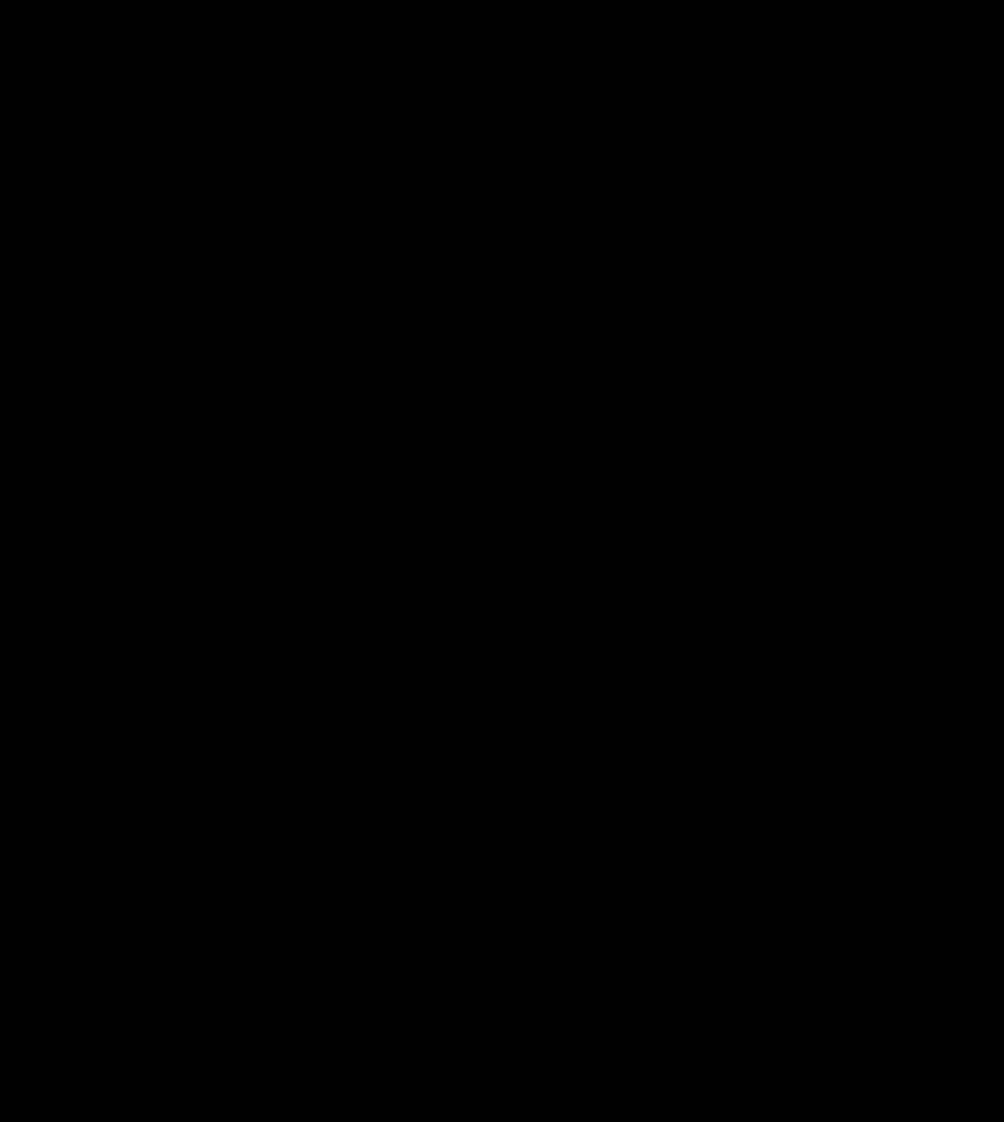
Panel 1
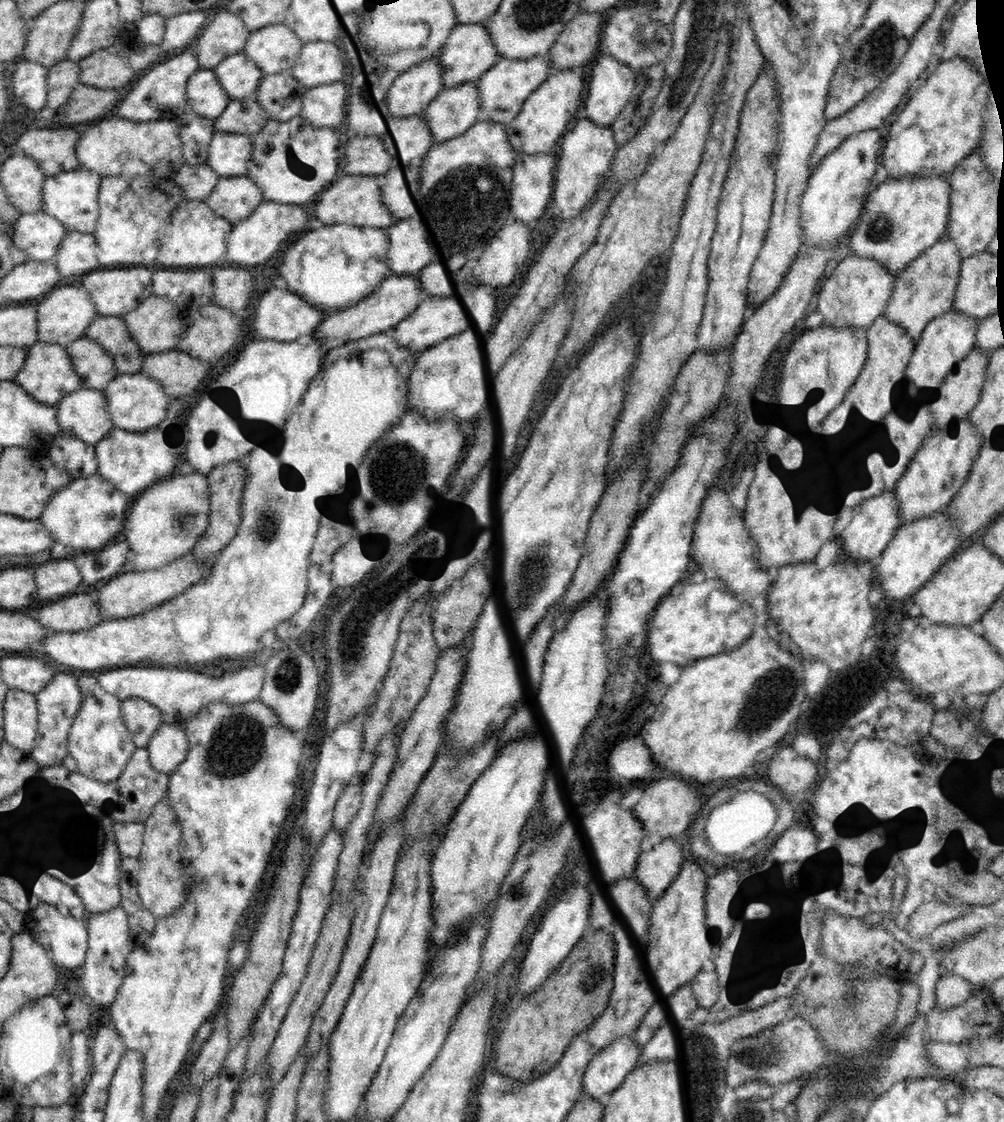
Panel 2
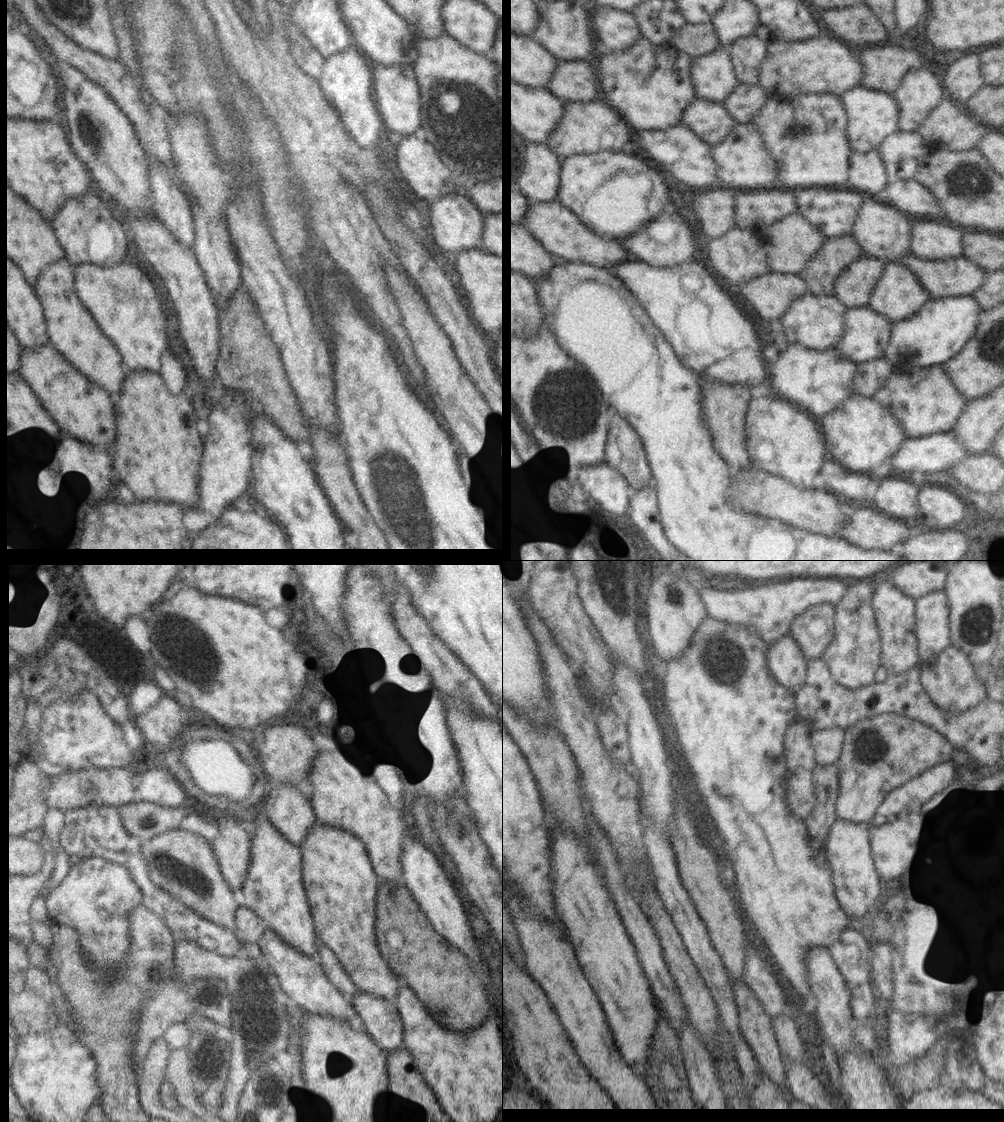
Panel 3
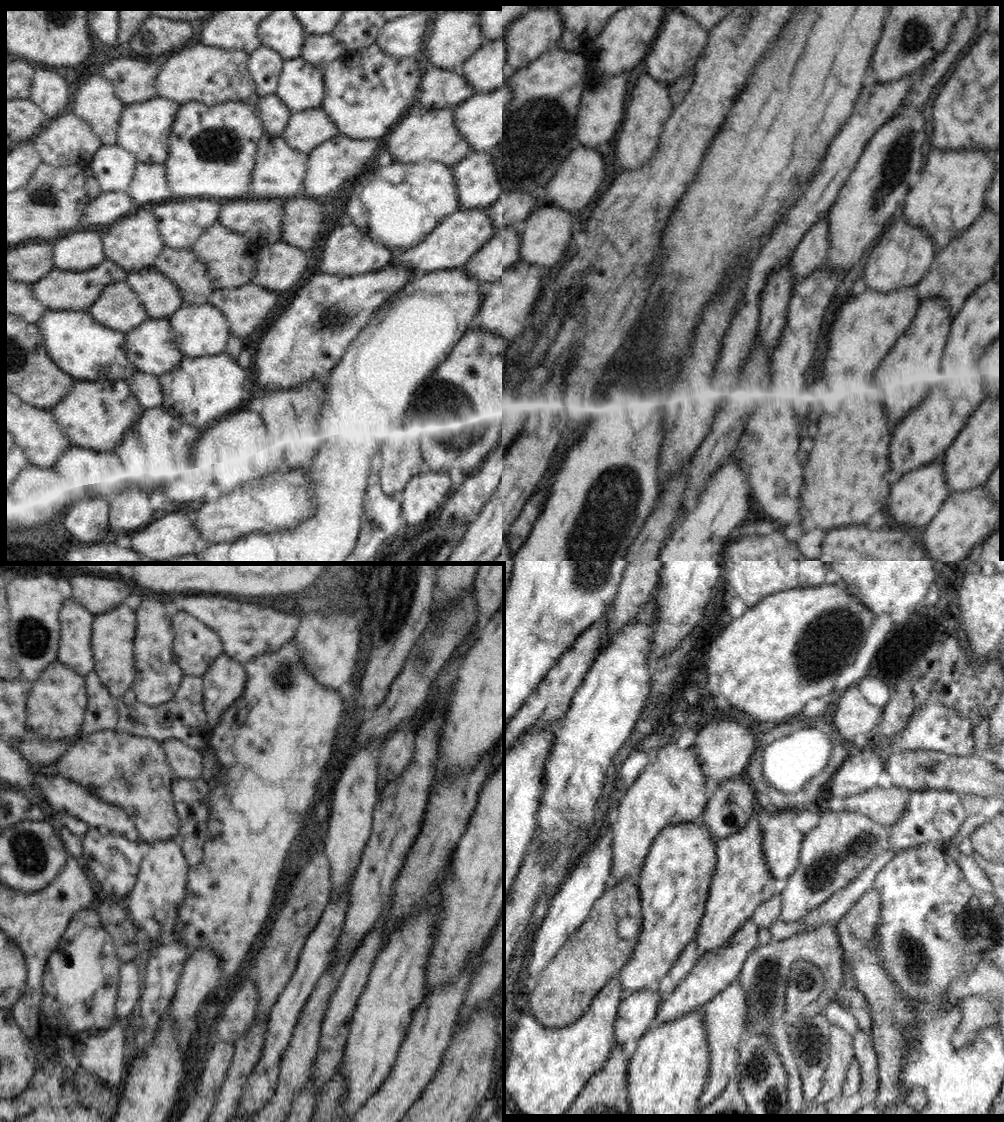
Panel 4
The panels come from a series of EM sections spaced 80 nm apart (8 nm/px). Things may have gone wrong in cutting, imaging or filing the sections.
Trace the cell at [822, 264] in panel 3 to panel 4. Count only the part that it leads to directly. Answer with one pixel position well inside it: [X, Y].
[179, 266]

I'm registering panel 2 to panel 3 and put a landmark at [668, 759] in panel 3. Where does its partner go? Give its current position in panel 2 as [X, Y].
[290, 844]

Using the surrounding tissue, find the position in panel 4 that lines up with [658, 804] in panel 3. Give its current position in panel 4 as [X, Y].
[354, 820]

